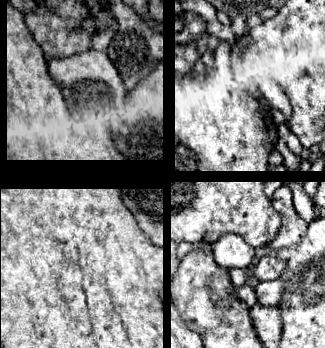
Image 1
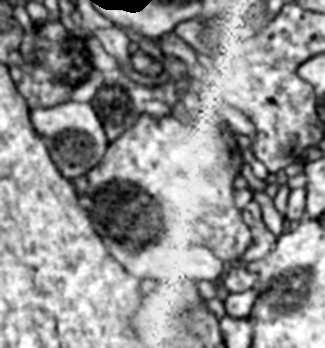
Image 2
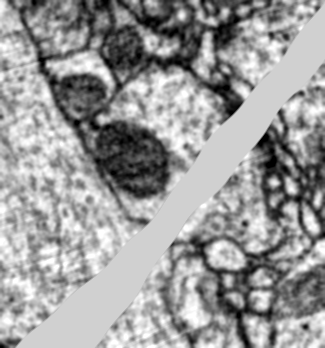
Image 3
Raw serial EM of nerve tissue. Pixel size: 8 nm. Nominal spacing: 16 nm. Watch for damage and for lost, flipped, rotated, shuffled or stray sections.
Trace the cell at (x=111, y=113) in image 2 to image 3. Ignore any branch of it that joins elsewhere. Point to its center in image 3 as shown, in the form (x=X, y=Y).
(x=129, y=46)

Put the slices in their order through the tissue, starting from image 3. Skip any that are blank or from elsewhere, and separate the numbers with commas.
3, 1, 2

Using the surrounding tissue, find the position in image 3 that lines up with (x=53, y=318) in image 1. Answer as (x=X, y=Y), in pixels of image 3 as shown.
(x=24, y=285)

